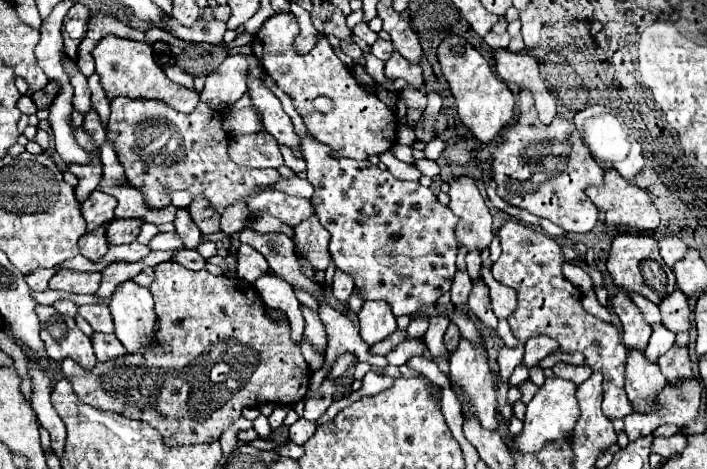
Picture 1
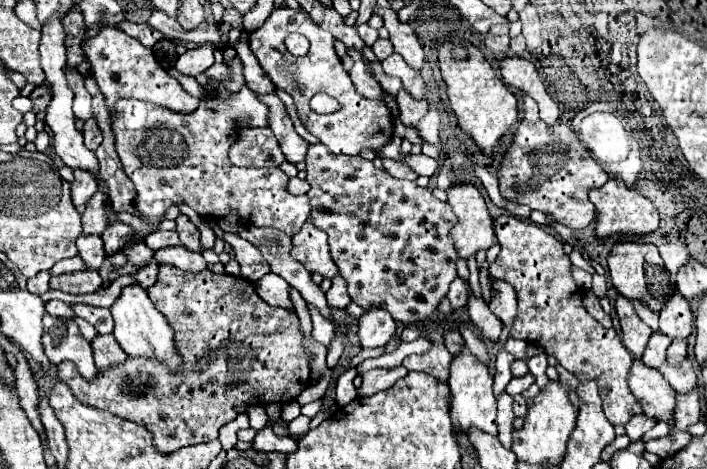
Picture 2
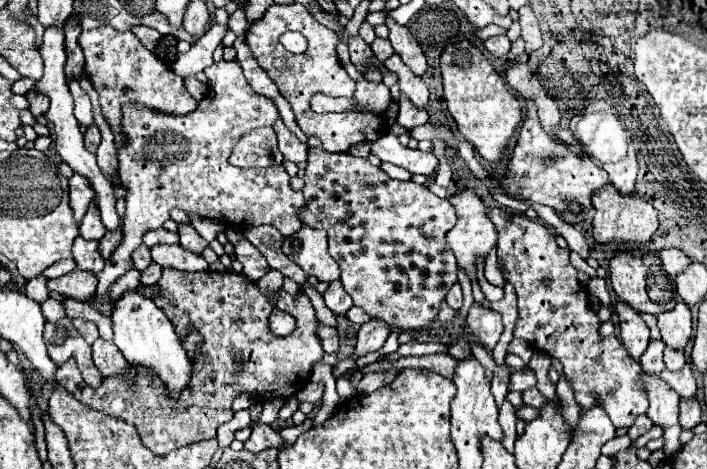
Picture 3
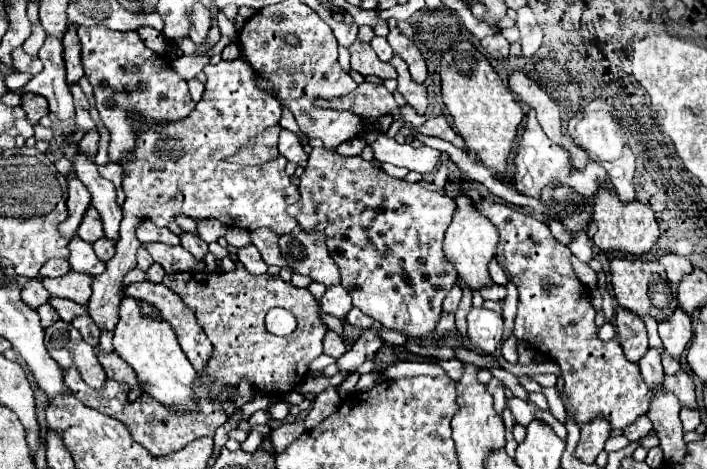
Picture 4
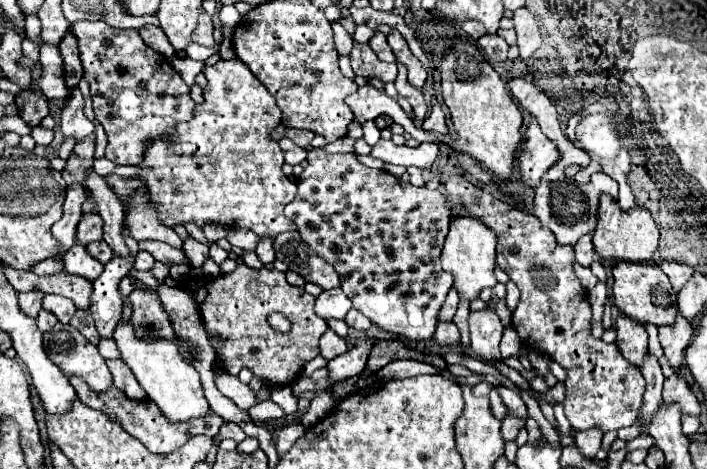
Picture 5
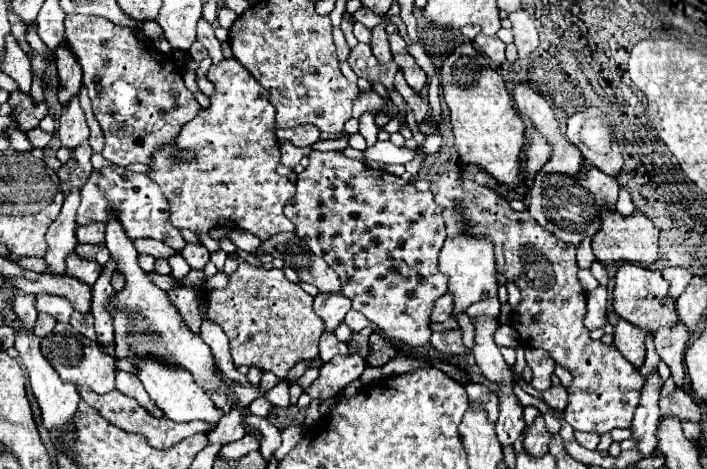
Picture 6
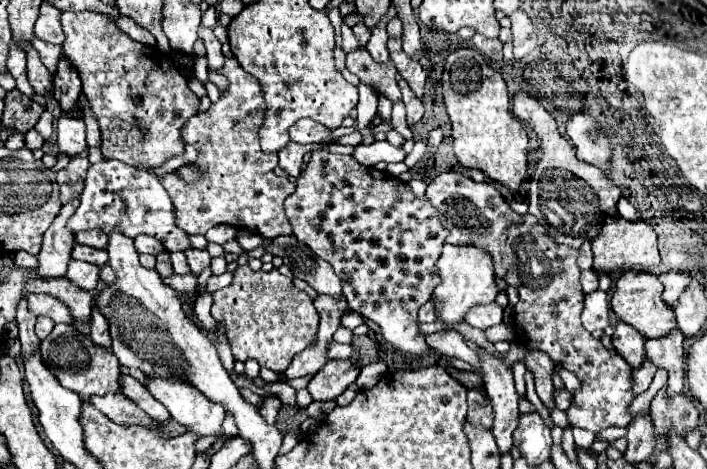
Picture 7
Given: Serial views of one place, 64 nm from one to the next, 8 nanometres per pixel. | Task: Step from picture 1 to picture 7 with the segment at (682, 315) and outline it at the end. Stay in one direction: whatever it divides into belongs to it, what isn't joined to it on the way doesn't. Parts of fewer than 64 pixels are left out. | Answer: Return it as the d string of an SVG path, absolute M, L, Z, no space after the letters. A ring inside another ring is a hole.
M674 328L662 338L646 342L646 358L668 370L668 392L682 392L684 386L684 334Z

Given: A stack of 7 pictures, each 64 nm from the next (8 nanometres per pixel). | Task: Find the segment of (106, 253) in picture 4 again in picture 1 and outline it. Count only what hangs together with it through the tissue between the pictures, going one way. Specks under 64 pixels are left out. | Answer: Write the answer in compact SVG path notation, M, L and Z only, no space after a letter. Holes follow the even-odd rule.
M130 218L130 220L112 220L108 226L108 242L112 246L118 244L130 244L138 238L140 234L140 226L142 220L138 218Z

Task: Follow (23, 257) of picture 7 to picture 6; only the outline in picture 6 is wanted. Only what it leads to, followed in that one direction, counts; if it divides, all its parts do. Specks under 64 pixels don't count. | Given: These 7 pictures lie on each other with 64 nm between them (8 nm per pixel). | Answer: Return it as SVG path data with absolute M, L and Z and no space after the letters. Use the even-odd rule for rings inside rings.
M28 258L28 260L20 260L20 266L32 272L46 272L48 264L42 258Z

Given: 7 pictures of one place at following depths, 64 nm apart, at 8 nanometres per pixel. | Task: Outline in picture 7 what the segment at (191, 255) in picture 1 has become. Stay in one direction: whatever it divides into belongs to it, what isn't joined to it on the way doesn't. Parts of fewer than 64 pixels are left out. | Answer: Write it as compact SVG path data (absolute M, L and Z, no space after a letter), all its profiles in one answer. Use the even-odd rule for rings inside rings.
M138 236L138 238L134 238L134 244L136 244L136 250L140 252L140 254L160 254L160 252L164 252L166 248L162 246L162 242L160 240L156 240L156 238L152 238L152 236Z

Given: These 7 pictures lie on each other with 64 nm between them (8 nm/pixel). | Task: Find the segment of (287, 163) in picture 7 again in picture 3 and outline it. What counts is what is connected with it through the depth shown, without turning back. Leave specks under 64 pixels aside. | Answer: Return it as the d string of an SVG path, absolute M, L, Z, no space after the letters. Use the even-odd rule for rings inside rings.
M282 118L276 120L274 130L276 130L278 146L280 146L280 152L284 154L284 160L290 160L290 162L294 162L294 164L306 162L308 144L306 144L306 142L300 142L300 140L296 138L296 134L286 128L286 124L282 122Z

